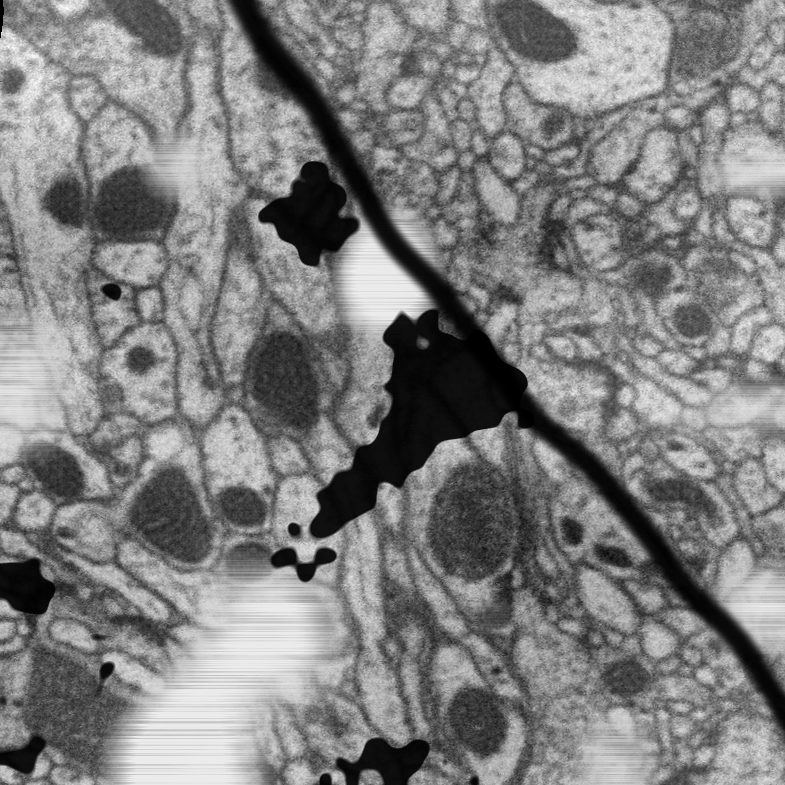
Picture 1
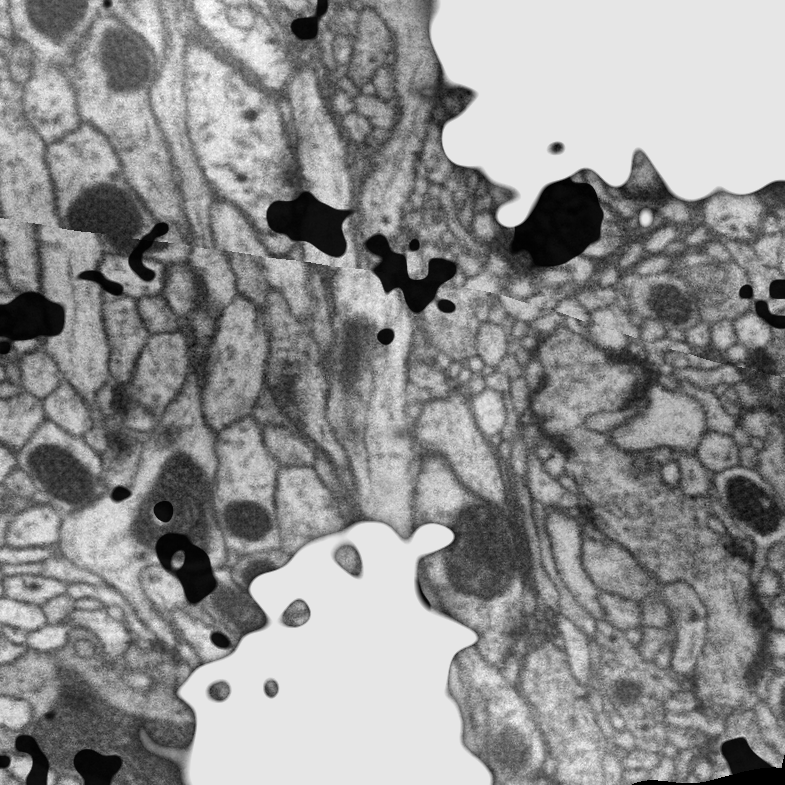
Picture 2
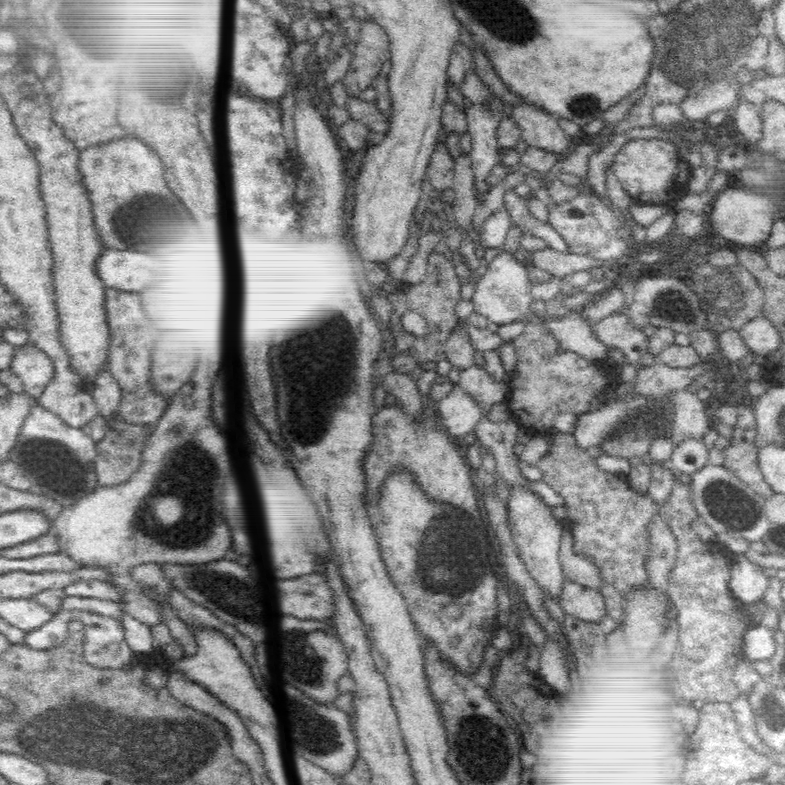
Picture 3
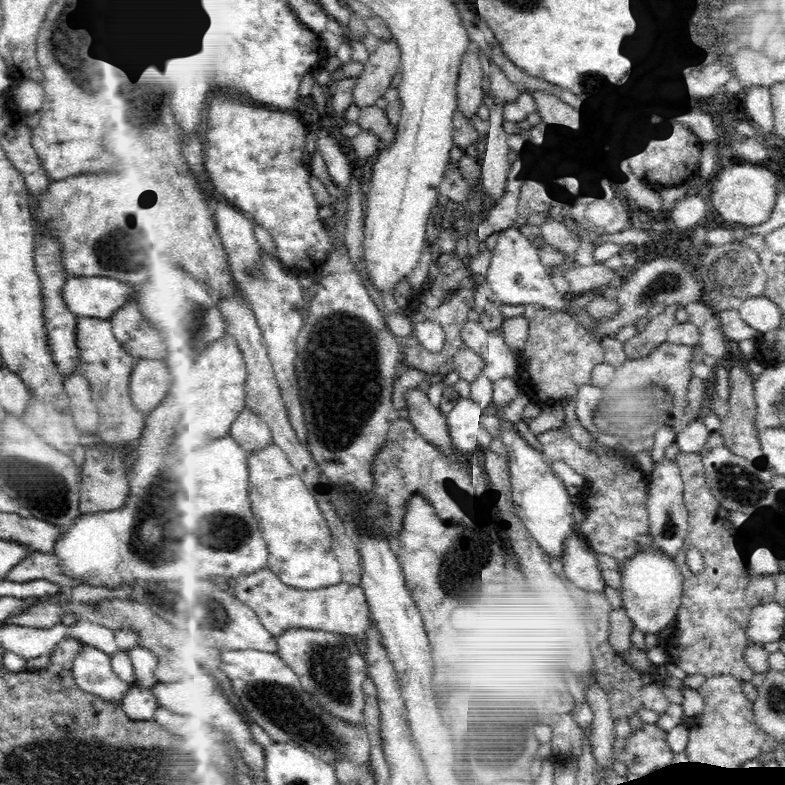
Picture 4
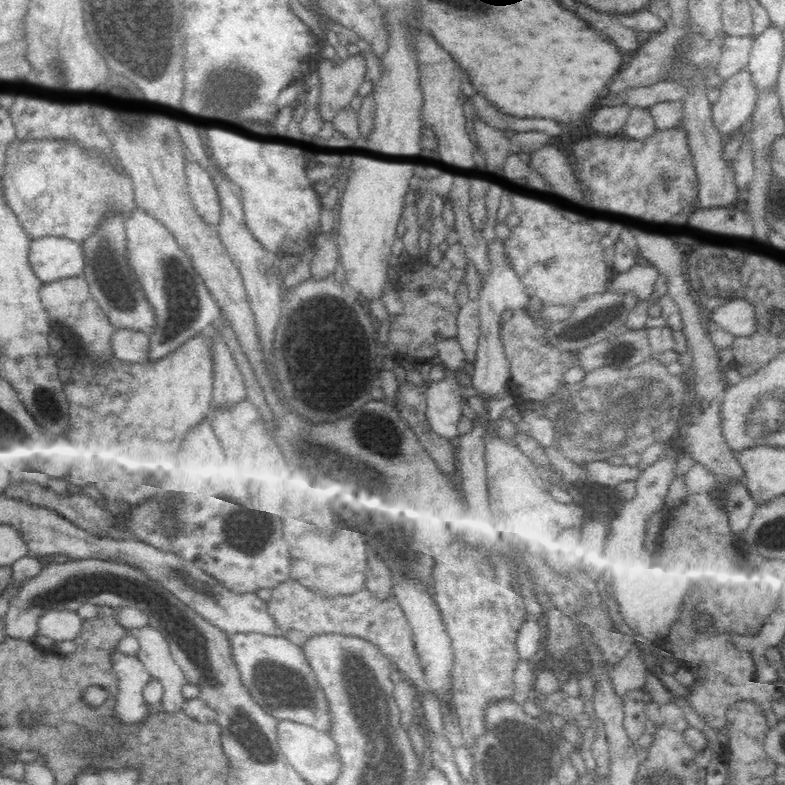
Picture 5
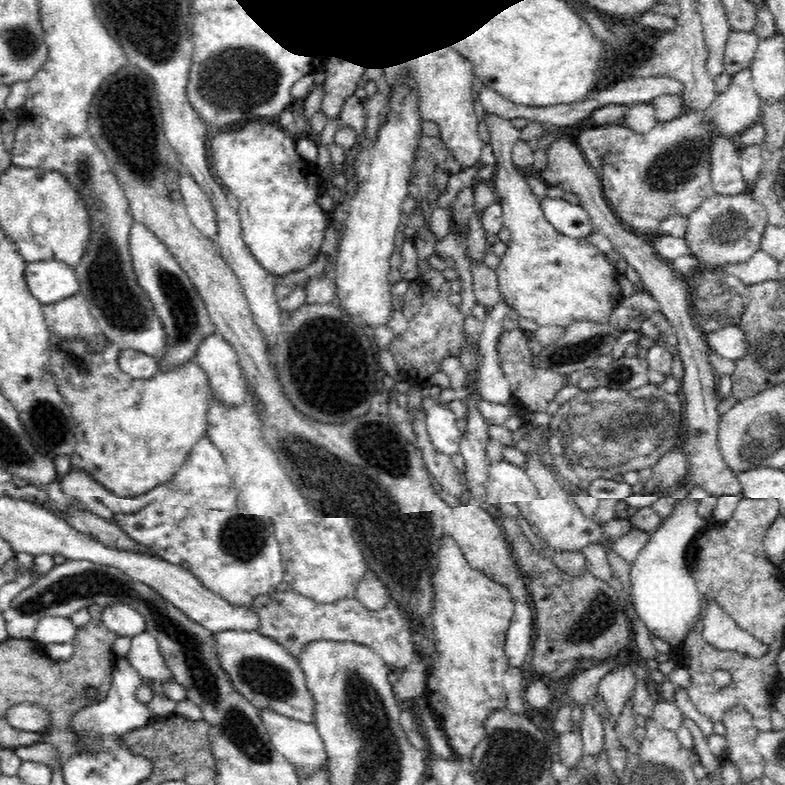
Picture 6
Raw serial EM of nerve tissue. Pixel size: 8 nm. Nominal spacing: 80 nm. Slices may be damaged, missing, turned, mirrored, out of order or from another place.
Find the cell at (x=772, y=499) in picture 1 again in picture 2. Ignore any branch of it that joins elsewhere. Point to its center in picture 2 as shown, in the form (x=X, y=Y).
(x=773, y=466)

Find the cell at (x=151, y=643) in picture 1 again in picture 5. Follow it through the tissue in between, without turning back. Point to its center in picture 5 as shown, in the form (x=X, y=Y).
(x=69, y=699)

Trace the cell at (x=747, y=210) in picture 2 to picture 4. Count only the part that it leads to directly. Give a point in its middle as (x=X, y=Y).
(x=746, y=194)

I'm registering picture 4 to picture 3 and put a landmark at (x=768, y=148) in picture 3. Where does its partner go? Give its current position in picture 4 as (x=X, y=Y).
(x=773, y=124)

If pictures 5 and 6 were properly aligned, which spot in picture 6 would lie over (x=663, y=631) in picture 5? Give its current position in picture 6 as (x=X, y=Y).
(x=682, y=640)

